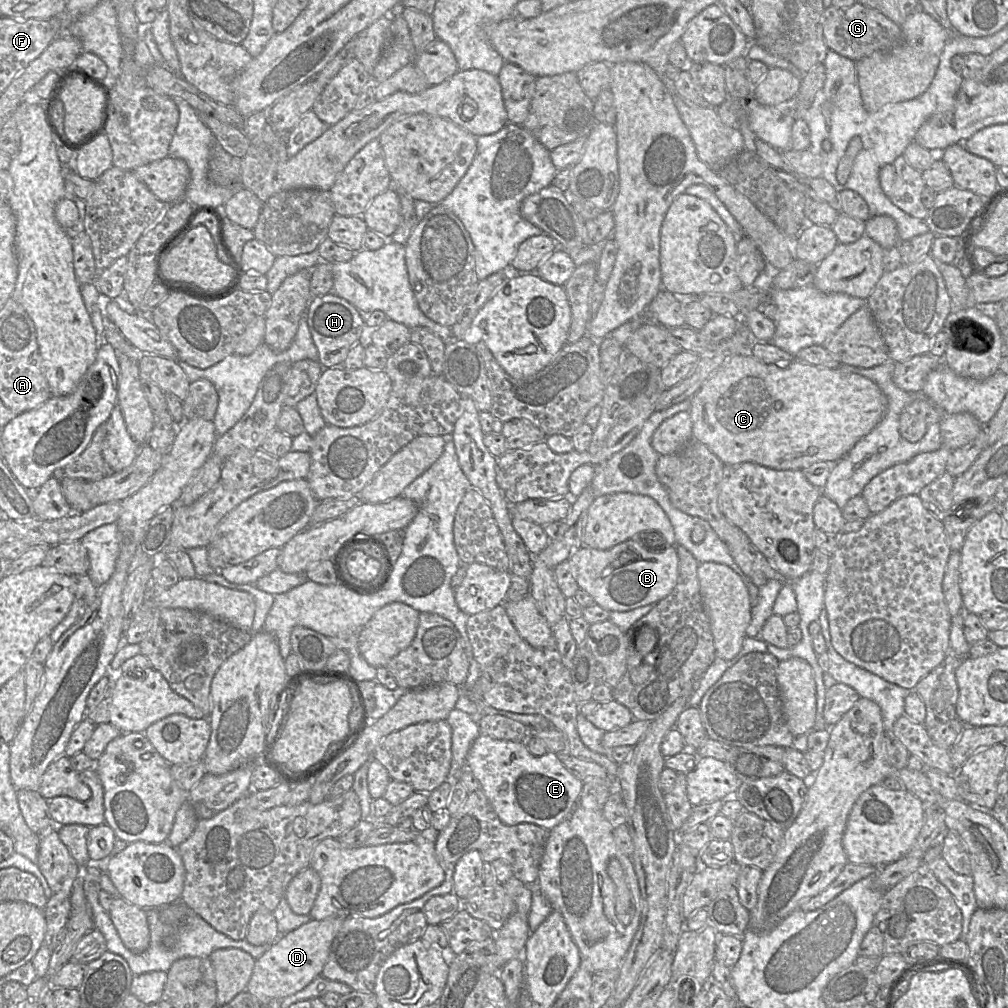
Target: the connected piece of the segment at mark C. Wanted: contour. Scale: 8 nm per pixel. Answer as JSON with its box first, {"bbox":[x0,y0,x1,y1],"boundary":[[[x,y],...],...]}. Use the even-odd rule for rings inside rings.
{"bbox":[689,354,887,470],"boundary":[[[738,354],[727,360],[691,397],[689,413],[693,423],[693,440],[706,445],[724,465],[753,462],[775,470],[803,470],[816,462],[834,464],[842,459],[861,438],[881,422],[886,412],[886,404],[887,398],[878,385],[859,374],[818,367],[796,359],[786,367],[779,367],[774,364],[765,364],[752,354]]]}

